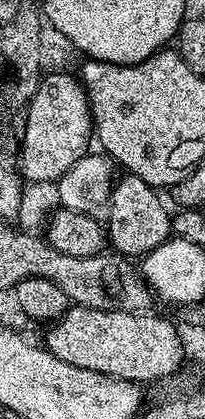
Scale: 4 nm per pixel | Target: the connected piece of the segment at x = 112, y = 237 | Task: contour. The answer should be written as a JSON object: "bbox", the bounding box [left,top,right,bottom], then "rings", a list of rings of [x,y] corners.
{"bbox":[108,174,172,258],"rings":[[[122,174],[115,179],[110,189],[108,209],[108,244],[115,253],[127,258],[141,258],[171,239],[172,216],[169,211],[166,213],[166,208],[157,195],[161,196],[139,176]]]}

